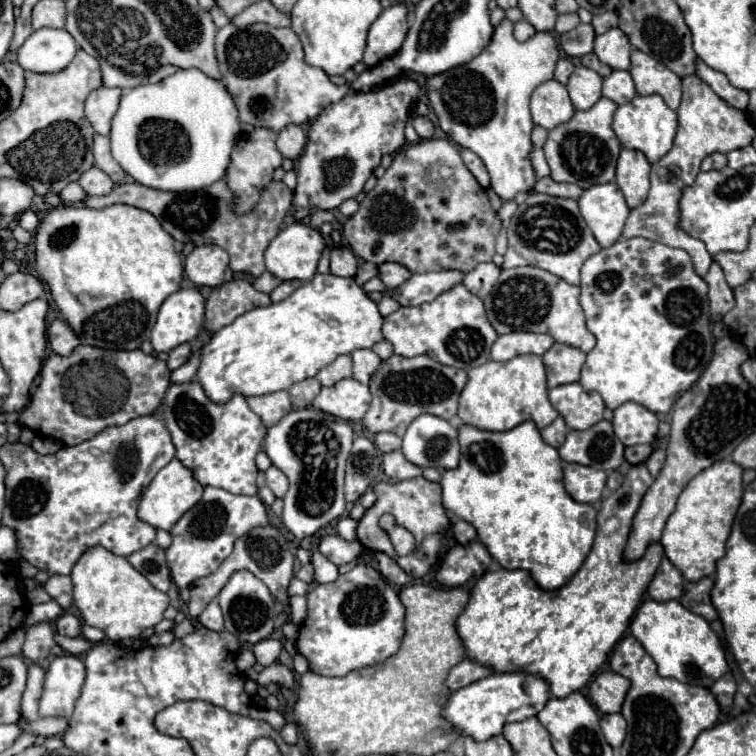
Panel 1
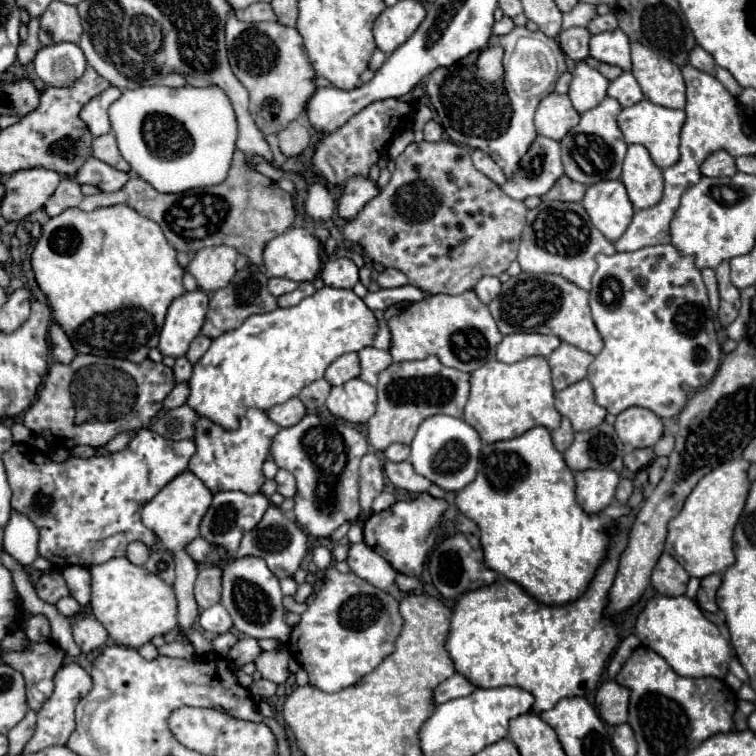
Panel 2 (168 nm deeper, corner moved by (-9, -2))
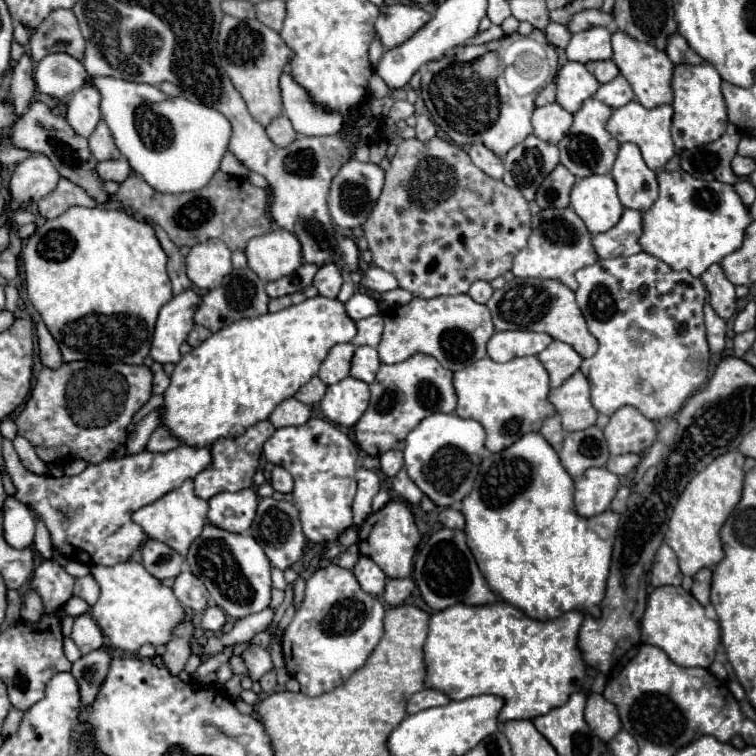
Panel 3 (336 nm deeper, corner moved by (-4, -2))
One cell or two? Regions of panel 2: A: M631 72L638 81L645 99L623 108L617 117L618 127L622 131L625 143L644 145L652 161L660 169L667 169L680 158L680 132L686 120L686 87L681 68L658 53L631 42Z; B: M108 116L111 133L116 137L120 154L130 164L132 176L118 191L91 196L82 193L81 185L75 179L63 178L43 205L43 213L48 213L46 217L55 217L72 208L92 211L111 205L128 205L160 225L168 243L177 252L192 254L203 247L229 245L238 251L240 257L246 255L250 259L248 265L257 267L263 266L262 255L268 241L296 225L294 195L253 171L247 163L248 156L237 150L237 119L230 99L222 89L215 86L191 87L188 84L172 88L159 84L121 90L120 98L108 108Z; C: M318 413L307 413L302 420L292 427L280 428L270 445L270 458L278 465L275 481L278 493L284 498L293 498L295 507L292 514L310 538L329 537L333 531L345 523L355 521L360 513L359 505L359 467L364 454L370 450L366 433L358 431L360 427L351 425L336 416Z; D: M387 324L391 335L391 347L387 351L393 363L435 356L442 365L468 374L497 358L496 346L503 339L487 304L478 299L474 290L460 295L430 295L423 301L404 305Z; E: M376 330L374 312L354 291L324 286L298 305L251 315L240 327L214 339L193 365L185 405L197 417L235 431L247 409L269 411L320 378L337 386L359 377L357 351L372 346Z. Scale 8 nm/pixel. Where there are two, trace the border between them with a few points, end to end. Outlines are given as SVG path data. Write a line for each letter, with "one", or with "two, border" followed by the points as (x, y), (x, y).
A: two, border (645, 98), (655, 104), (680, 108), (682, 110)
B: two, border (236, 149), (225, 178), (218, 184), (200, 190), (160, 192), (143, 178), (132, 175)
C: two, border (278, 468), (285, 468), (294, 477), (296, 488), (293, 498)
D: one
E: two, border (356, 352), (350, 351), (340, 354), (325, 369), (323, 378)

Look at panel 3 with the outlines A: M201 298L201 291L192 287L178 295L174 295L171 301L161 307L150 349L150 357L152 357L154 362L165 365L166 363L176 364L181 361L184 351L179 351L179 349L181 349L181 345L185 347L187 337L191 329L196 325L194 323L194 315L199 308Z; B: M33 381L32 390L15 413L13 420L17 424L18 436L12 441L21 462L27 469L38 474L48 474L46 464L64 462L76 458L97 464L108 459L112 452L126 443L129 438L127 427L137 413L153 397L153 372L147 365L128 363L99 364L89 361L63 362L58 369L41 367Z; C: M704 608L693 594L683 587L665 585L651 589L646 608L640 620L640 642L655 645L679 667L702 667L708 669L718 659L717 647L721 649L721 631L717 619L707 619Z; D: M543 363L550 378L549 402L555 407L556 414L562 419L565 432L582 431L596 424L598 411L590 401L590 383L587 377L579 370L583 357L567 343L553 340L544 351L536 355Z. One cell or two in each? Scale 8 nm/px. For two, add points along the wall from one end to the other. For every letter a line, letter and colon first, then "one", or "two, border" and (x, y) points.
A: one
B: two, border (18, 436), (22, 436), (46, 463)
C: one
D: two, border (579, 370), (576, 370), (560, 385), (550, 388)

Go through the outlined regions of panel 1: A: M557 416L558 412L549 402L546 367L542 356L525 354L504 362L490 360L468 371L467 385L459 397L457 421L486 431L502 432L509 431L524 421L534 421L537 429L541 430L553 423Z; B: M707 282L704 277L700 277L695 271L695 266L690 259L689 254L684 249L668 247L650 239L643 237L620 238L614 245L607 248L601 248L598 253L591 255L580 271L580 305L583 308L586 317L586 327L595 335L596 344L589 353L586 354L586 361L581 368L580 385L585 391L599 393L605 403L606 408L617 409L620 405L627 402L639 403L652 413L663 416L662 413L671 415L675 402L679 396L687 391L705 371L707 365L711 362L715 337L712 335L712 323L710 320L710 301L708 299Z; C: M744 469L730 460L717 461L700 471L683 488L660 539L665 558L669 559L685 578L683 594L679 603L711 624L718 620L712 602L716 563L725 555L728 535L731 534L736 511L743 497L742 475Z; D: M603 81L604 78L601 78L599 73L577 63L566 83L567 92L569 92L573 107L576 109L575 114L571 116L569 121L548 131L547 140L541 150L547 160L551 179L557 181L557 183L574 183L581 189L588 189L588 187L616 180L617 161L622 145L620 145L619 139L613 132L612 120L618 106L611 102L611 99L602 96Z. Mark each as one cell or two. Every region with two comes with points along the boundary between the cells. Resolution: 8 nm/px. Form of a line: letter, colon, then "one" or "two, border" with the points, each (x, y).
A: one
B: one
C: two, border (712, 577), (710, 575), (703, 576), (692, 582), (685, 582)
D: two, border (601, 95), (589, 108), (576, 110)

